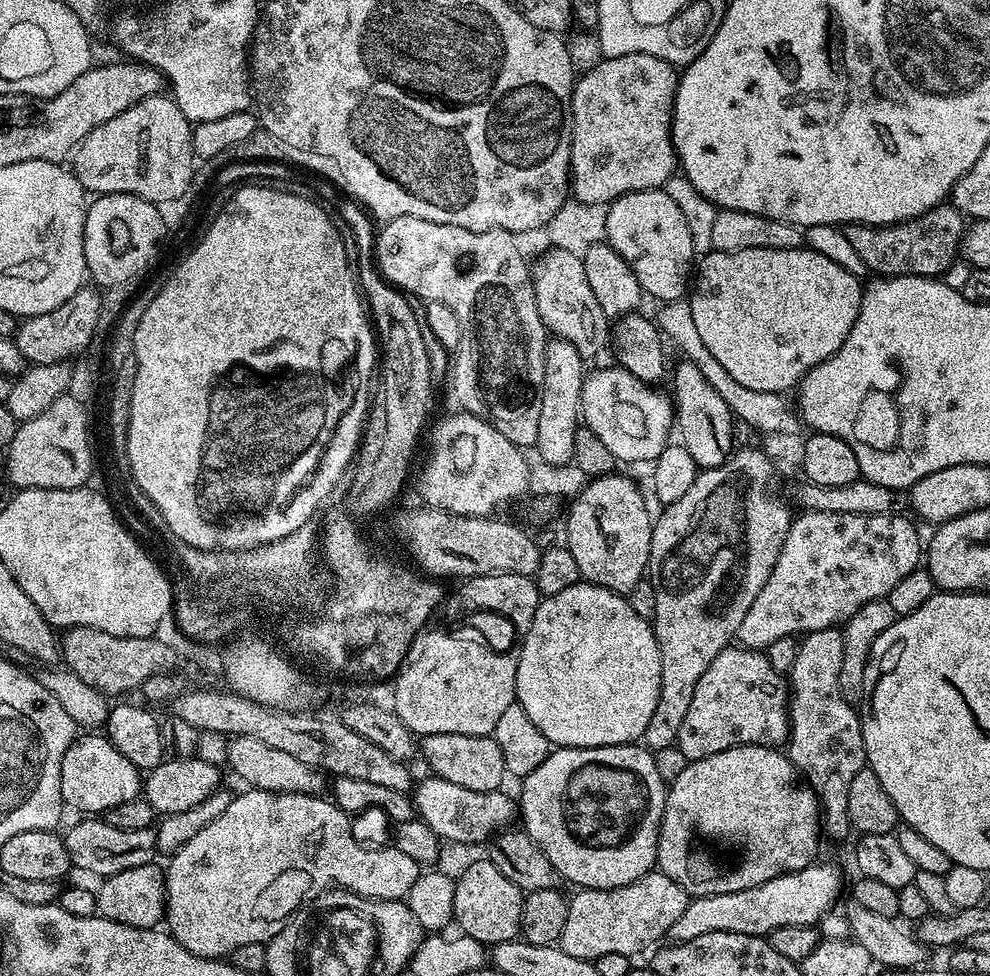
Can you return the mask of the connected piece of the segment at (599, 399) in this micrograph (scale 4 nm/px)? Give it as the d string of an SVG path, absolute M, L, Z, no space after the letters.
M619 366L600 368L597 372L589 371L585 375L580 399L583 423L587 431L593 432L602 442L602 446L606 446L606 450L610 450L610 454L616 456L617 461L648 460L647 462L654 462L658 454L662 454L662 450L670 442L671 436L668 435L671 432L673 435L674 432L674 404L667 395L664 397L656 388L659 387L649 386L645 381L639 380L634 374L630 374Z

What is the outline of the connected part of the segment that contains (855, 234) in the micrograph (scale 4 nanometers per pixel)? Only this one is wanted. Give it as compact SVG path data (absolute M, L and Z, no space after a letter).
M945 202L921 216L915 216L912 220L904 220L901 224L849 224L844 228L846 238L850 238L850 246L866 262L869 273L877 277L886 276L926 276L929 278L940 278L944 271L952 264L952 259L957 259L960 252L960 241L966 231L965 217L960 215L959 210L952 207L951 203Z

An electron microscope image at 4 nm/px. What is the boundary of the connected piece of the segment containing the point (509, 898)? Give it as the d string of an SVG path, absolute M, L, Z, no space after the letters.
M491 859L476 860L461 876L455 877L454 924L463 935L485 946L495 946L520 936L520 919L525 893L520 891Z

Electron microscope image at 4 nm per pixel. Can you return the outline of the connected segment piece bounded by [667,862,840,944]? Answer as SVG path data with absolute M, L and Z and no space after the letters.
M813 862L800 872L787 872L778 878L770 878L770 882L762 882L753 888L738 890L730 894L714 894L713 896L697 896L689 899L686 910L674 926L670 926L667 934L669 941L681 944L690 938L698 938L698 934L711 932L733 932L734 934L750 934L767 937L778 926L813 926L819 925L826 913L833 911L836 899L840 896L840 872L832 864Z

